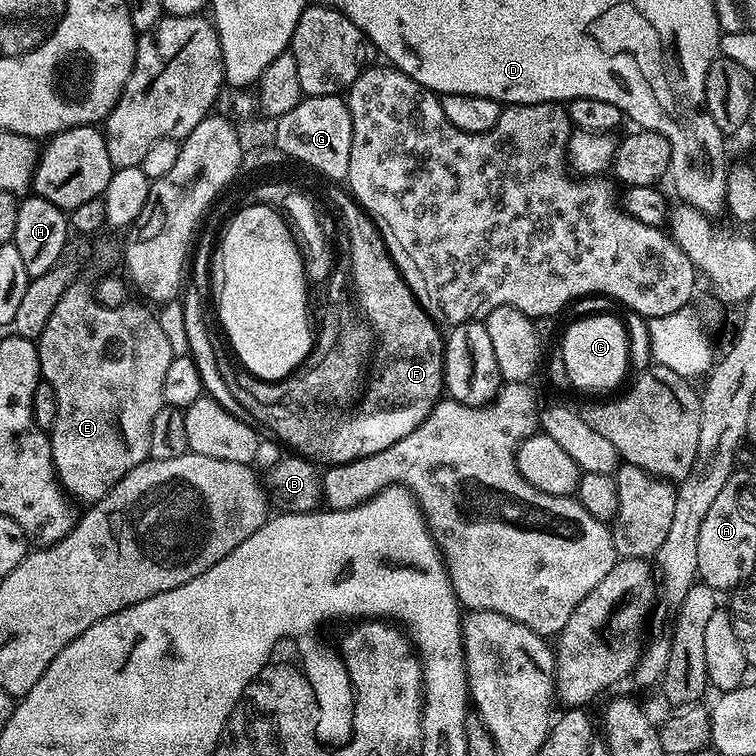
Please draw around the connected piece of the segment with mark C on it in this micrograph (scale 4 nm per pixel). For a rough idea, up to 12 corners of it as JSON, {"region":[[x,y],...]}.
{"region":[[584,316],[559,337],[573,389],[604,392],[630,372],[616,316]]}

